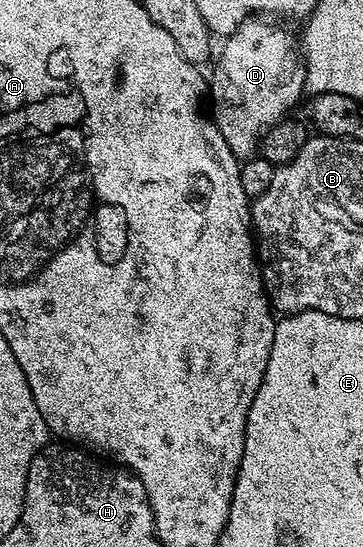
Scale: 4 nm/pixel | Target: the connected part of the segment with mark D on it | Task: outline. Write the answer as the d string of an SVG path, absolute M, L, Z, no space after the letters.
M251 18L244 21L233 34L225 37L223 44L226 45L218 56L214 77L211 80L209 77L208 80L208 96L209 99L210 96L214 99L214 112L212 111L214 125L218 127L220 134L224 135L224 140L239 160L251 159L257 153L263 134L283 119L289 113L286 112L289 108L296 107L302 92L307 91L306 65L299 41L297 44L293 34L285 32L281 26L283 27L281 23L271 22L266 18Z

